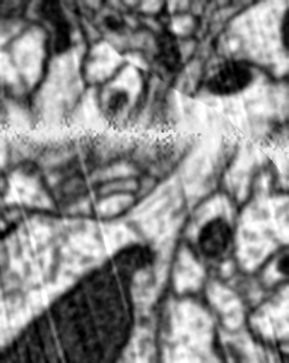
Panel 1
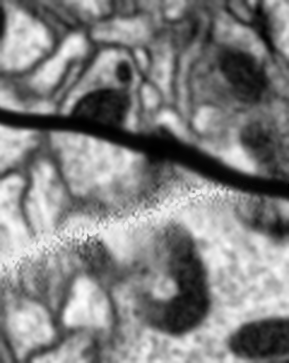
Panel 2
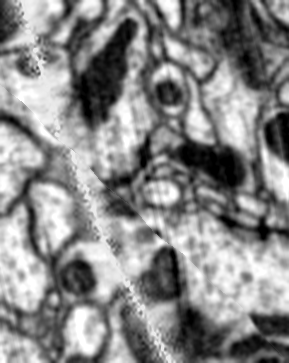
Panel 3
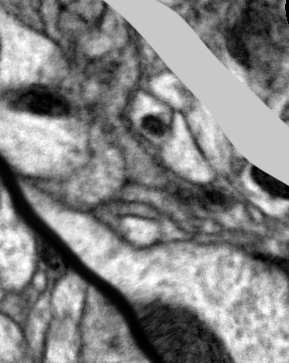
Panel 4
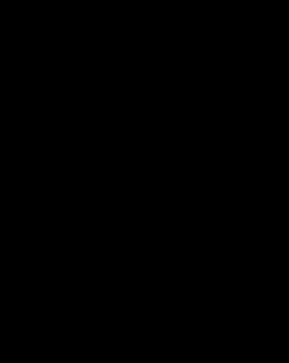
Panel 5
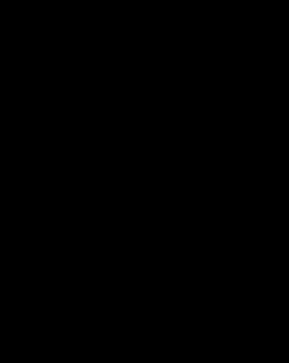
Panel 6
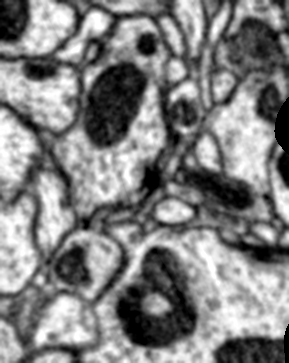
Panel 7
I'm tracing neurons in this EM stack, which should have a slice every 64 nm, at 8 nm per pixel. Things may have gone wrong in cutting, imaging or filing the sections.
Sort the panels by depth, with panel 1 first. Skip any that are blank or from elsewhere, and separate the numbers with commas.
1, 4, 3, 7, 2

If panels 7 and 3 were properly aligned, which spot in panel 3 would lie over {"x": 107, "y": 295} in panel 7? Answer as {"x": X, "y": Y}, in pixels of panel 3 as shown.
{"x": 121, "y": 310}

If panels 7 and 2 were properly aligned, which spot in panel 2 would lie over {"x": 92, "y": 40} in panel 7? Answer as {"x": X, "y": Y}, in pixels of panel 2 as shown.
{"x": 73, "y": 64}

